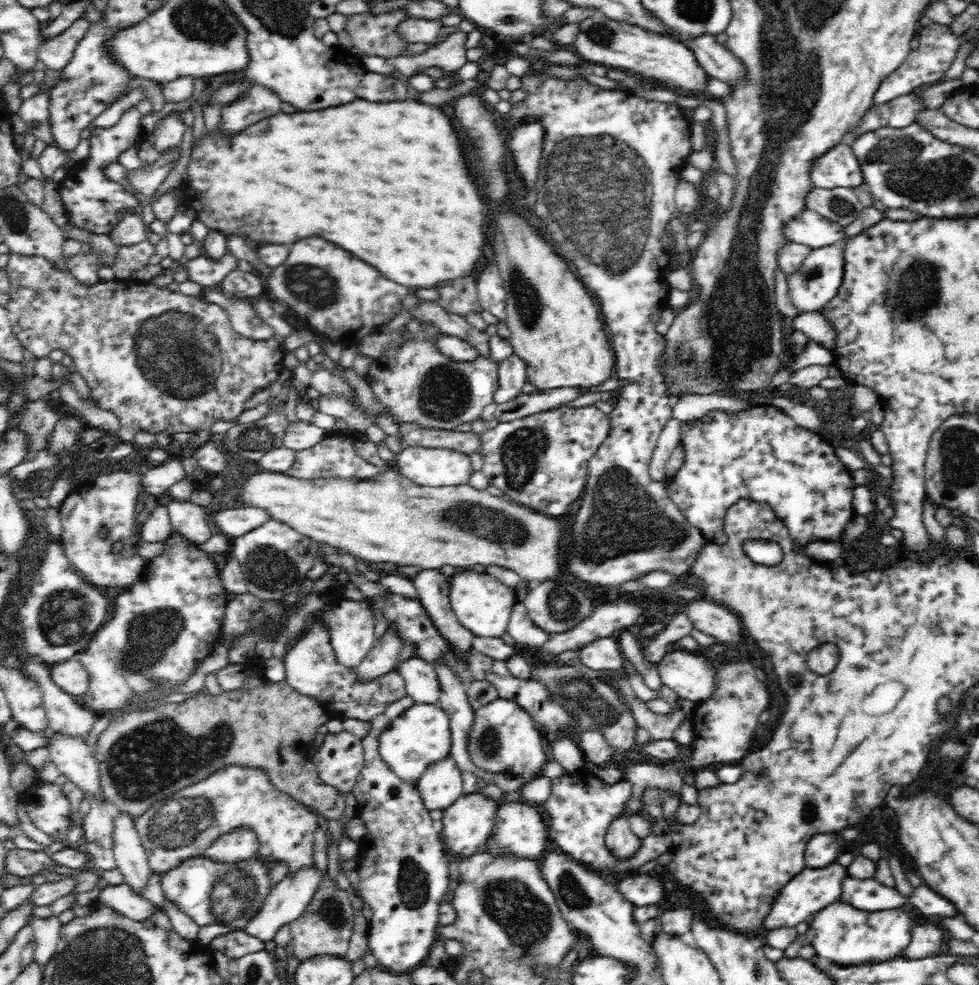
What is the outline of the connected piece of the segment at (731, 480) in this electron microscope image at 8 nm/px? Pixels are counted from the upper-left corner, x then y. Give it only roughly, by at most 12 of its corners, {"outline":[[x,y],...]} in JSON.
{"outline":[[772,404],[679,431],[665,487],[707,542],[740,499],[841,542],[859,481]]}

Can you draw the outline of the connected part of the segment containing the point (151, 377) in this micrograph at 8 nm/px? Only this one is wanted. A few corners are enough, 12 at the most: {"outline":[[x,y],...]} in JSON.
{"outline":[[5,266],[12,334],[141,432],[209,431],[276,381],[274,338],[136,278]]}

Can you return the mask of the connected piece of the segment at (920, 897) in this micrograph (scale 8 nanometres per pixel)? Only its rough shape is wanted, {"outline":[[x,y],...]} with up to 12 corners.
{"outline":[[926,884],[914,888],[907,902],[925,916],[960,916],[953,902]]}

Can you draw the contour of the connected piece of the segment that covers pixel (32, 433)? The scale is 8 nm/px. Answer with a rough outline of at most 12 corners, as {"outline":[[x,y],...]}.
{"outline":[[49,399],[28,401],[18,424],[29,434],[26,460],[46,447],[61,416]]}

